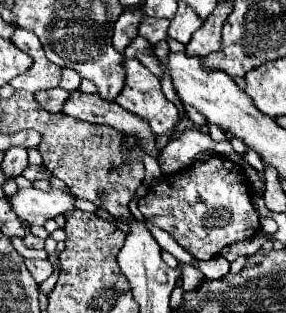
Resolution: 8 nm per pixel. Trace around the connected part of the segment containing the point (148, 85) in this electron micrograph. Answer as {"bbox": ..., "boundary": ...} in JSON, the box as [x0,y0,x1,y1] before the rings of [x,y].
{"bbox":[116,59,178,135],"boundary":[[[124,59],[124,69],[126,83],[116,97],[116,103],[146,119],[156,135],[168,133],[178,123],[178,109],[164,97],[160,79],[152,75],[138,59]]]}

